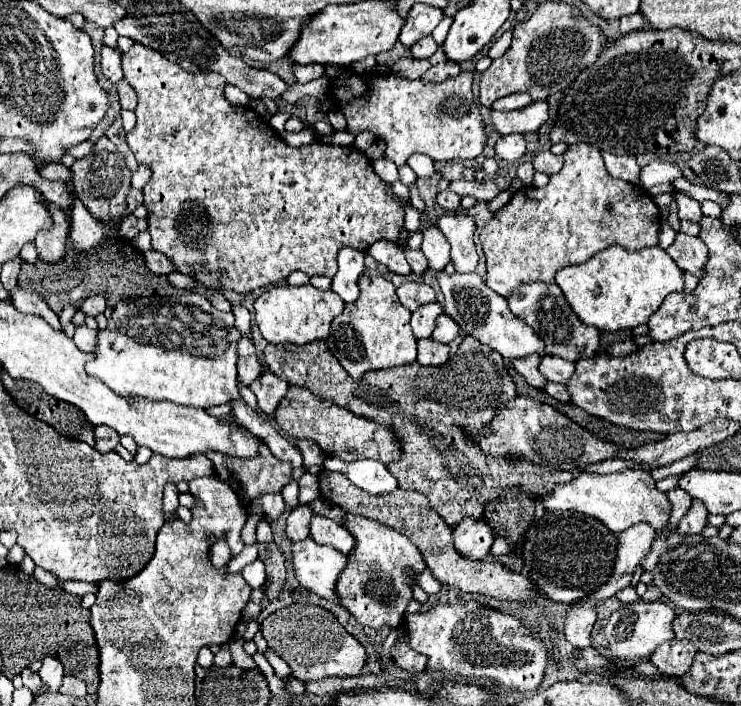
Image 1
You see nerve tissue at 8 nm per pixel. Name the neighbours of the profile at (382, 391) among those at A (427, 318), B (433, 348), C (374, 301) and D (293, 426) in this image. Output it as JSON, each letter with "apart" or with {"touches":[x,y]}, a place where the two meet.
{"A":"apart","B":{"touches":[432,365]},"C":{"touches":[367,372]},"D":{"touches":[357,415]}}

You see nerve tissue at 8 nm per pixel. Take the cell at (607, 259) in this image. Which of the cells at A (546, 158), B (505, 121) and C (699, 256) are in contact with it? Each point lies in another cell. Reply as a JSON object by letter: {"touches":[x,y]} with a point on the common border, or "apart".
{"A":"apart","B":"apart","C":{"touches":[673,260]}}

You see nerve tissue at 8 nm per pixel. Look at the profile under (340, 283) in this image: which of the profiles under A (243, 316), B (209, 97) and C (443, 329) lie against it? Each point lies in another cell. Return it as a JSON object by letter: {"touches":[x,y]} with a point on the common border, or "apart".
{"A":"apart","B":{"touches":[337,256]},"C":"apart"}

